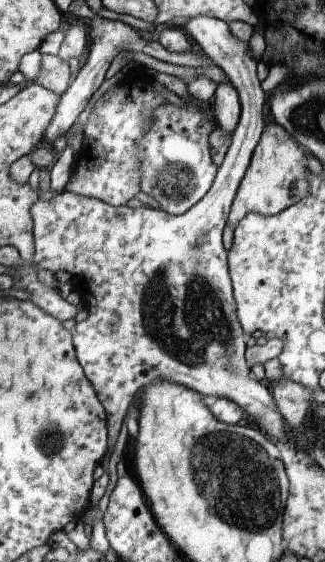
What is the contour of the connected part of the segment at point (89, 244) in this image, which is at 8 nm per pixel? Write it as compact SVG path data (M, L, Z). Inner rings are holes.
M198 16L189 19L188 23L185 26L182 26L181 29L182 31L186 31L186 33L196 41L195 45L198 45L202 51L204 51L206 57L210 58L214 65L217 65L224 71L226 77L236 88L241 103L239 122L232 131L230 147L226 152L225 160L217 169L217 174L214 178L212 187L210 187L208 193L206 193L196 205L193 205L188 211L185 211L179 216L170 215L158 208L153 209L148 205L142 205L136 208L130 208L128 206L114 207L101 199L89 198L74 192L62 192L61 194L52 197L50 200L39 199L38 207L34 207L36 253L33 255L33 266L37 271L40 271L42 268L50 269L54 274L58 271L65 270L69 273L69 276L72 276L75 273L76 275L80 275L80 279L82 279L80 296L82 303L88 306L89 315L86 320L77 323L74 329L72 329L74 330L73 336L75 339L77 359L81 362L81 366L84 368L84 372L88 376L90 383L96 388L97 395L100 397L101 402L105 404L106 411L109 412L109 439L112 451L118 450L116 442L120 427L122 427L122 422L127 415L127 408L132 405L132 402L136 401L137 395L140 393L140 390L144 389L146 384L161 379L182 384L183 386L197 391L203 397L214 395L214 397L226 398L237 403L244 411L246 411L246 413L248 413L248 415L250 415L250 417L254 417L254 425L258 426L260 431L263 431L268 437L271 437L272 441L279 447L288 447L288 451L284 448L281 452L282 459L286 461L289 457L294 455L296 449L288 444L288 435L284 430L286 429L286 427L284 427L284 418L279 412L277 403L274 401L270 383L258 381L252 376L252 370L245 356L245 351L248 348L246 346L247 337L243 332L237 316L237 307L233 296L233 287L228 269L227 259L229 257L229 251L227 251L224 248L224 244L222 244L222 232L227 223L231 205L233 204L240 182L249 166L254 148L265 128L262 113L264 113L264 105L266 105L269 95L262 90L262 87L260 86L261 82L257 78L256 67L261 59L257 60L257 57L253 54L253 51L249 46L249 42L243 42L241 39L238 39L232 33L229 23L226 23L225 21L209 18L208 16Z

